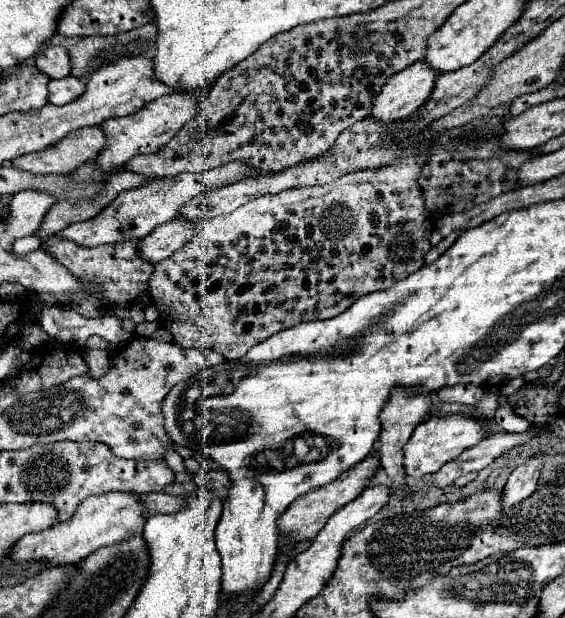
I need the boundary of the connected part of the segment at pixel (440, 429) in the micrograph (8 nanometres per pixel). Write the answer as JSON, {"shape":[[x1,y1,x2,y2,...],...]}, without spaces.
{"shape":[[447,415,447,417,427,417,423,425,419,425,413,435,409,437,409,441,403,447,403,466,406,475,415,475,415,477,423,477,429,475,433,471,437,471,443,463,455,459,461,451,465,451,467,447,477,445,483,435,485,435,485,427,481,427,475,419,471,417,463,417,463,415]]}

